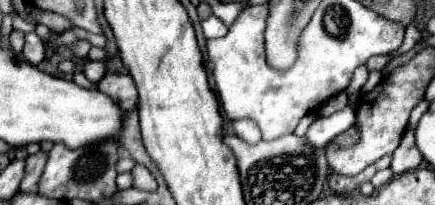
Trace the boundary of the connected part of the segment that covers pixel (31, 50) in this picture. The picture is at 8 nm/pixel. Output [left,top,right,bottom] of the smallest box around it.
[22,33,44,65]

